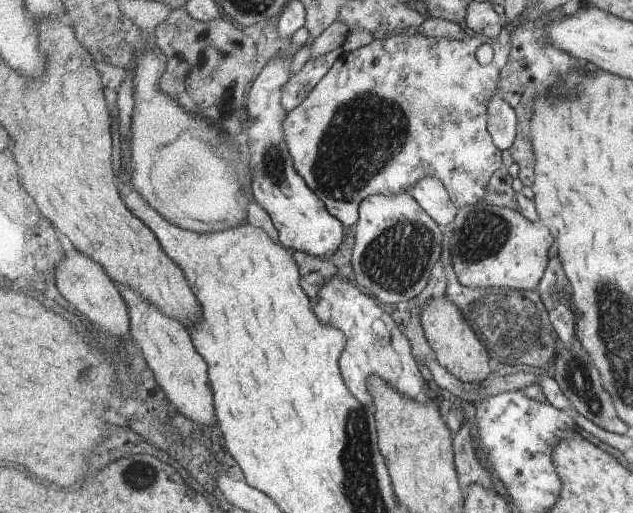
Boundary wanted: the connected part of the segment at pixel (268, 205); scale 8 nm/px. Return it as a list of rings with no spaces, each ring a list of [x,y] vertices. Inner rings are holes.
[[[277,54],[265,64],[259,76],[254,79],[249,90],[247,112],[249,112],[248,145],[252,189],[254,198],[269,213],[274,225],[274,237],[285,247],[293,251],[303,251],[311,256],[330,258],[339,250],[345,240],[347,227],[333,216],[326,204],[307,184],[295,166],[283,124],[287,112],[281,107],[281,88],[291,74],[290,57]]]

